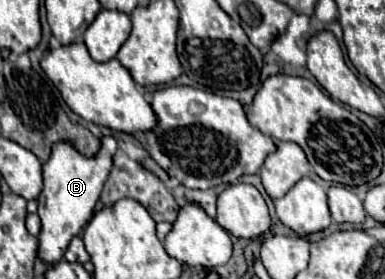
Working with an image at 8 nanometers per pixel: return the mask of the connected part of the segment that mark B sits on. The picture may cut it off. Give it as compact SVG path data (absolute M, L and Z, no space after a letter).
M101 137L99 141L99 151L91 157L81 155L71 141L57 141L51 149L51 157L43 163L43 191L39 195L39 257L43 257L47 263L59 261L69 241L79 235L85 223L91 219L101 189L109 177L109 171L113 169L117 139Z

